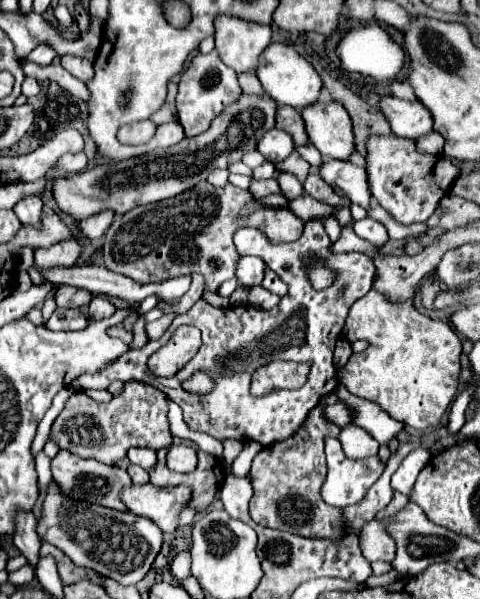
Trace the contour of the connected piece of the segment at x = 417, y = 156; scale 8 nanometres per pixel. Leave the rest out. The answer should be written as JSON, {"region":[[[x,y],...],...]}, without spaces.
{"region":[[[370,136],[366,140],[366,172],[372,196],[396,218],[400,224],[426,222],[426,218],[436,210],[440,198],[450,190],[452,182],[458,178],[460,168],[452,158],[444,154],[422,154],[412,138],[390,136]]]}

